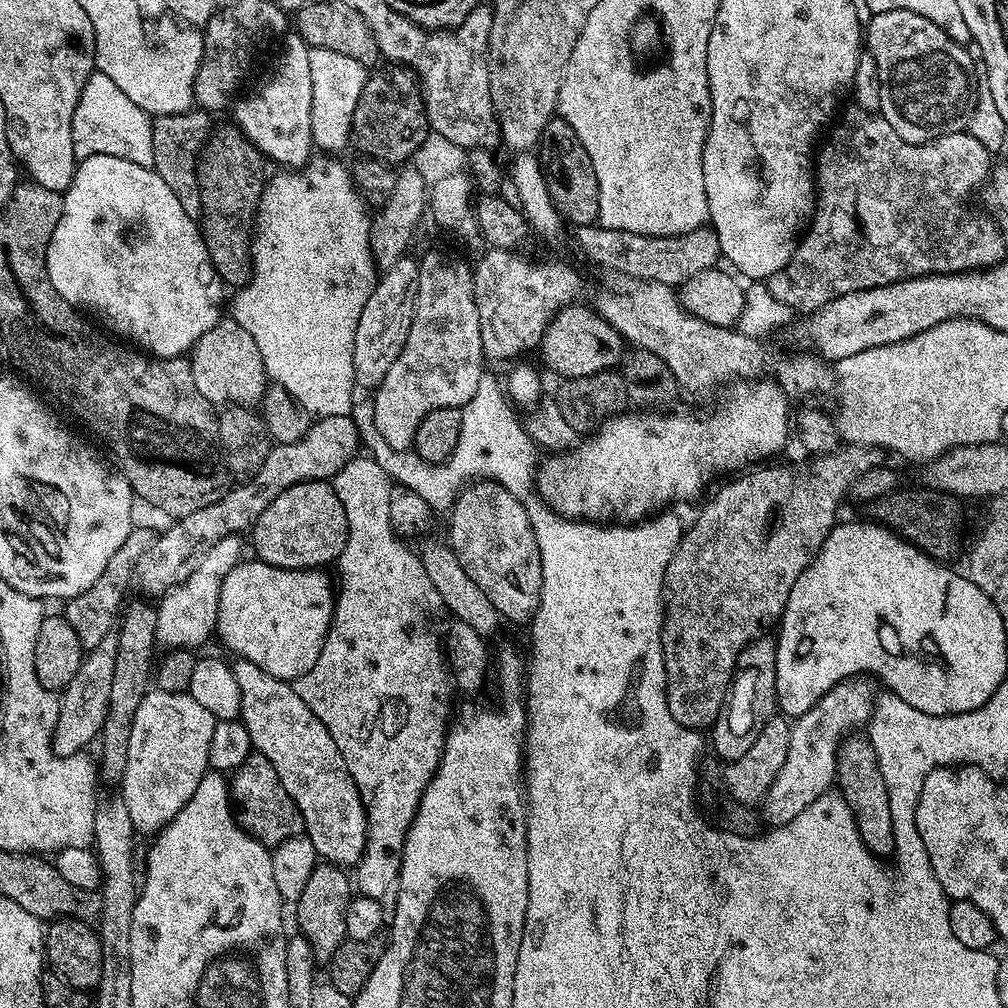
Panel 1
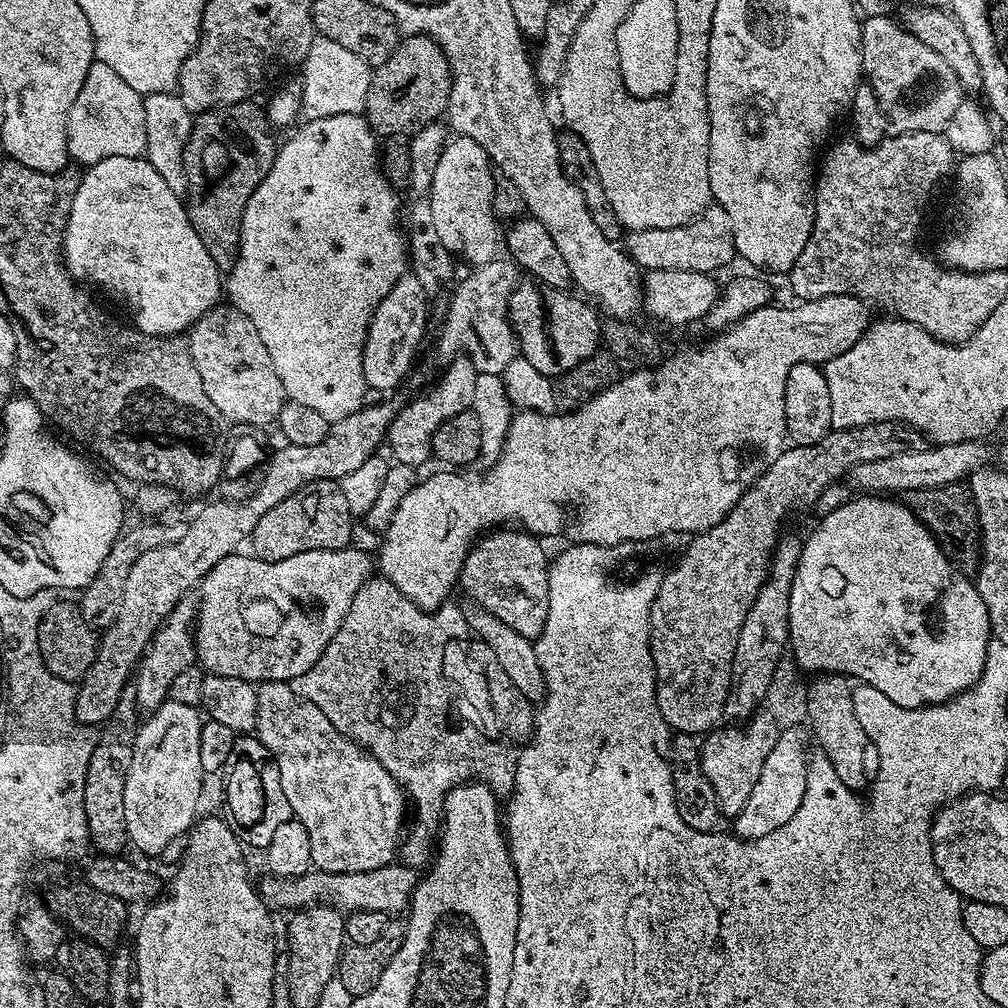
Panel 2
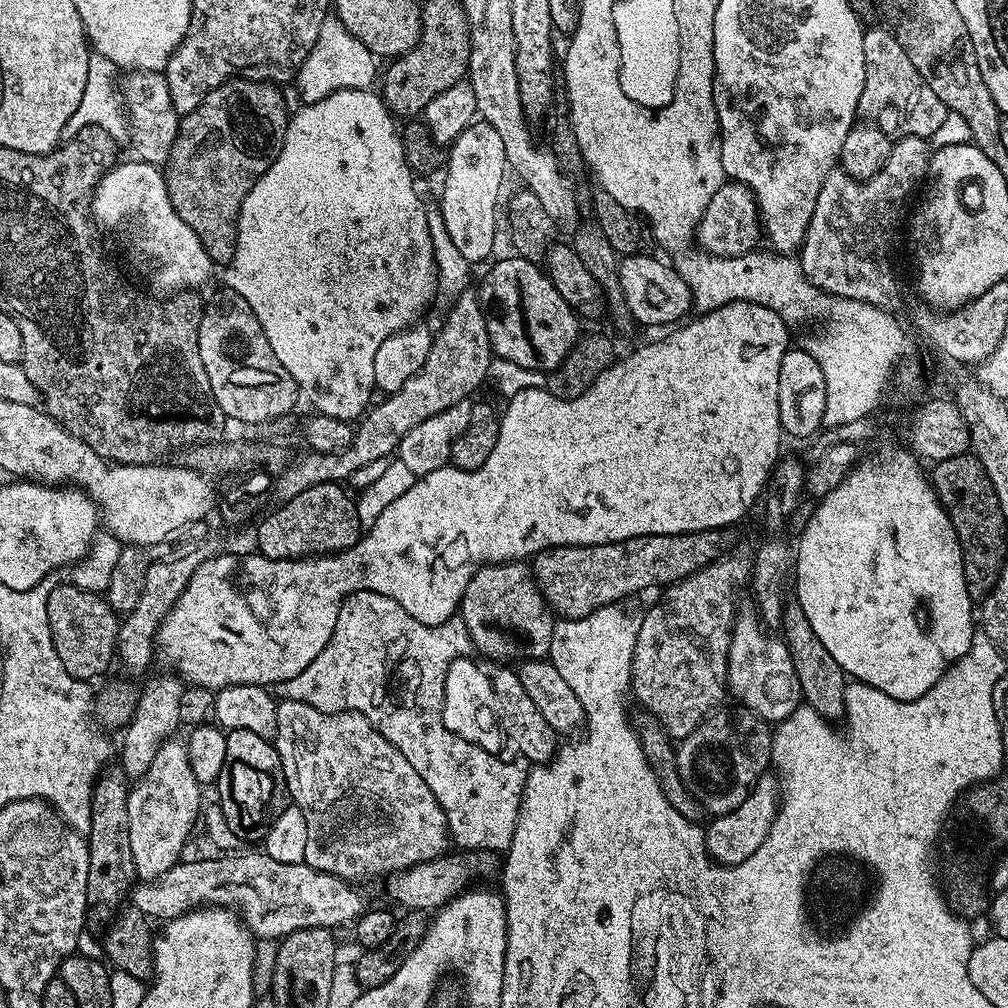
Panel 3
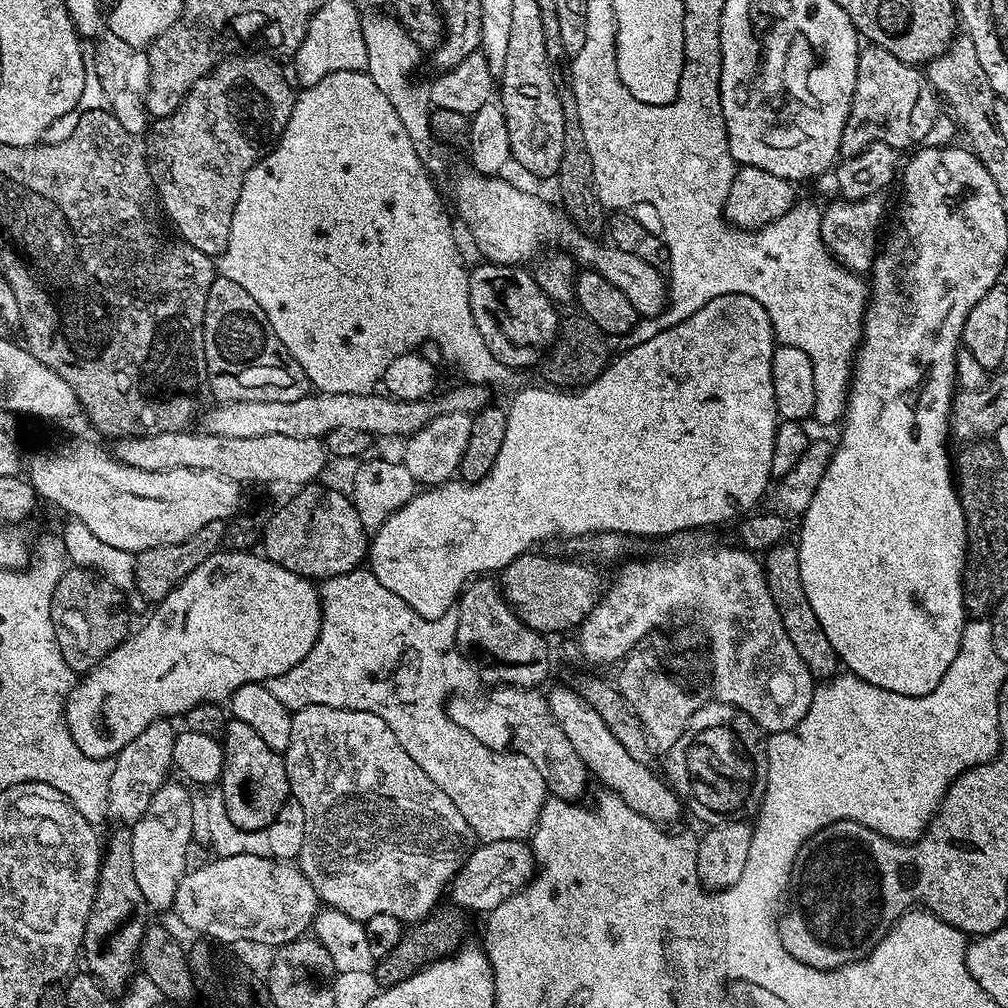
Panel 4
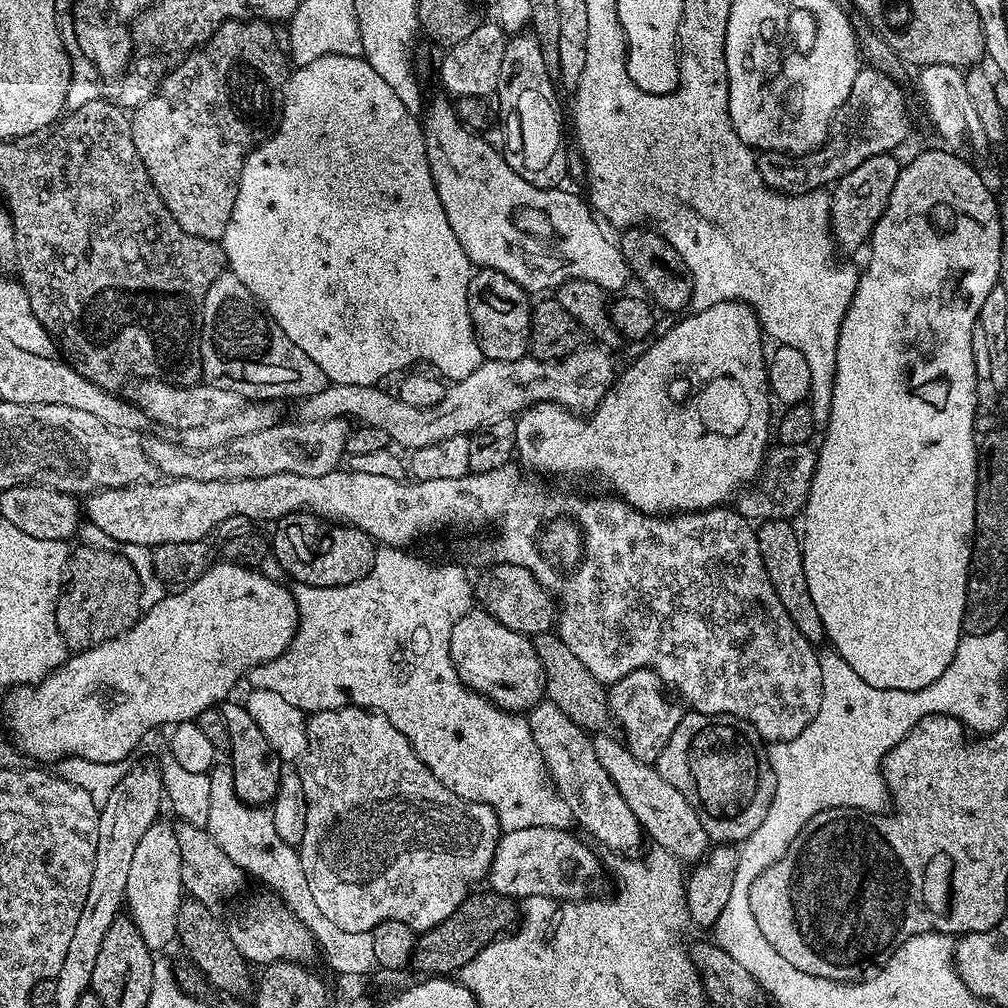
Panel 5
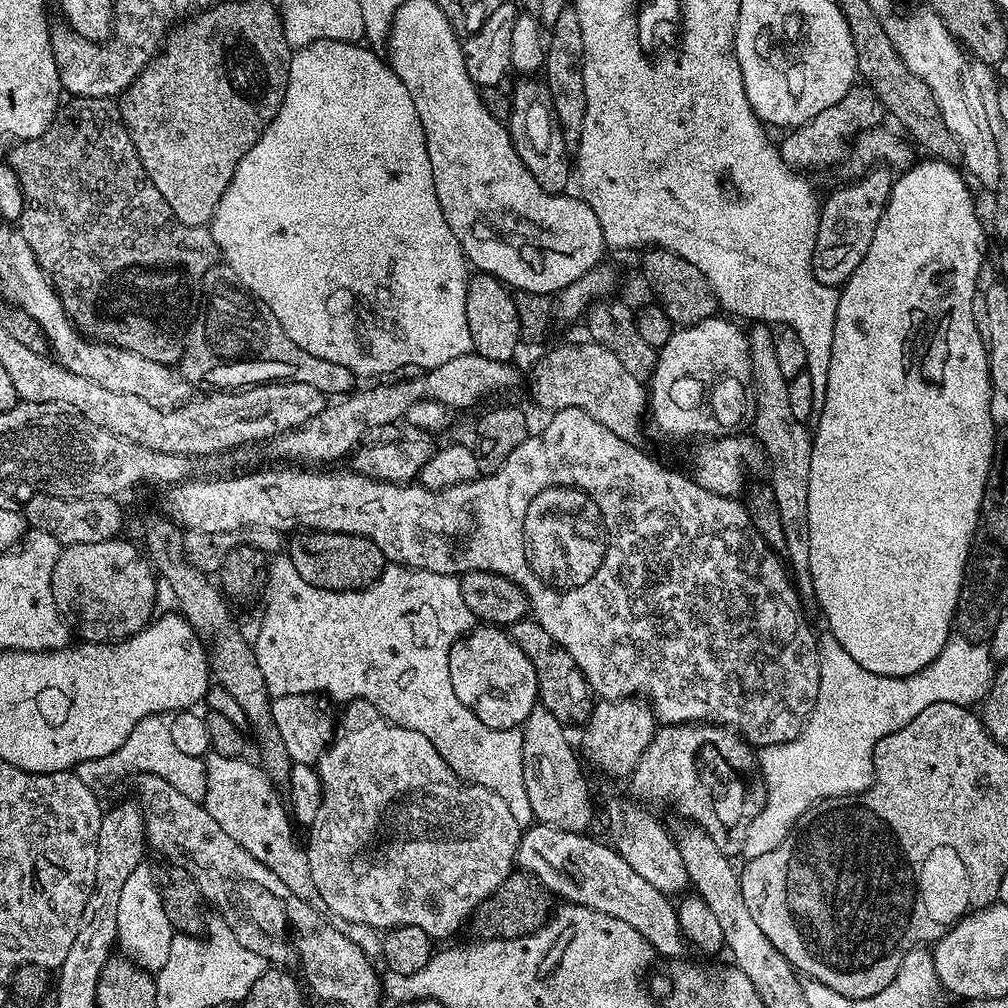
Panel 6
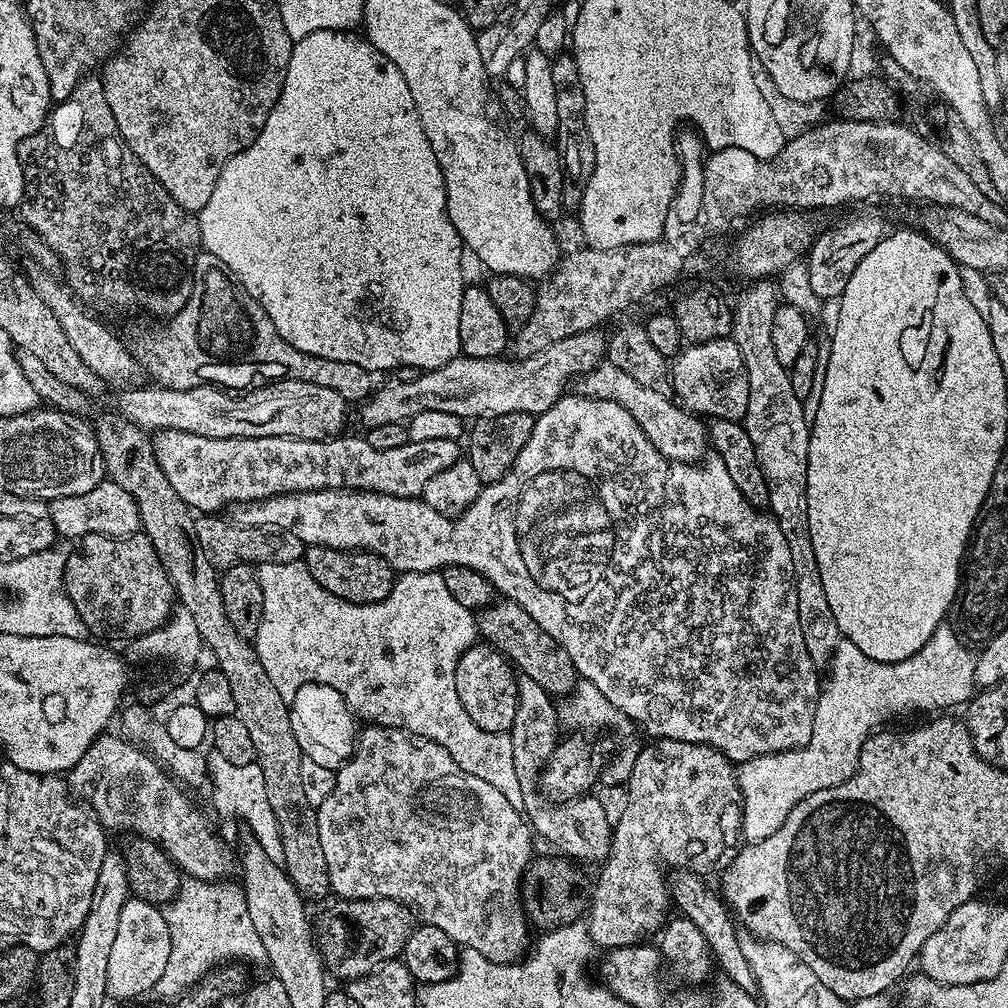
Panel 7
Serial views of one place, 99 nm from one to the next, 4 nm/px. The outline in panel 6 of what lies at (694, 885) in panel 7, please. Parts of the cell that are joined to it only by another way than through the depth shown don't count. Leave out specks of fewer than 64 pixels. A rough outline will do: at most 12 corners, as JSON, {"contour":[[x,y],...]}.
{"contour":[[639,803],[608,804],[607,839],[669,898],[689,887],[673,835]]}

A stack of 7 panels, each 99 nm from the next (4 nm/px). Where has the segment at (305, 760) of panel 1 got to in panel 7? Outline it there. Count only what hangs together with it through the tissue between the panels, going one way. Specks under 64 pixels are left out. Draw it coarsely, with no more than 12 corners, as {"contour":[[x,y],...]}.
{"contour":[[361,727],[316,810],[331,891],[495,964],[534,832],[434,741]]}

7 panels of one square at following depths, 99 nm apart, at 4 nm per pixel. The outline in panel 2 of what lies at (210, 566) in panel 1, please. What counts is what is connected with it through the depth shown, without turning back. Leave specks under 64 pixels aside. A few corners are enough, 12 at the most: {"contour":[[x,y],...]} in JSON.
{"contour":[[186,595],[134,673],[136,706],[155,710],[197,663],[198,604]]}

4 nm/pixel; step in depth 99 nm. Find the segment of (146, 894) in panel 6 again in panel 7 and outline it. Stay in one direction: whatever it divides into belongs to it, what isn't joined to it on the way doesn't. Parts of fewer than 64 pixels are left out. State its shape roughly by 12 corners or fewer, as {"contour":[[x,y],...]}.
{"contour":[[129,898],[106,970],[108,996],[151,993],[170,962],[155,904]]}

